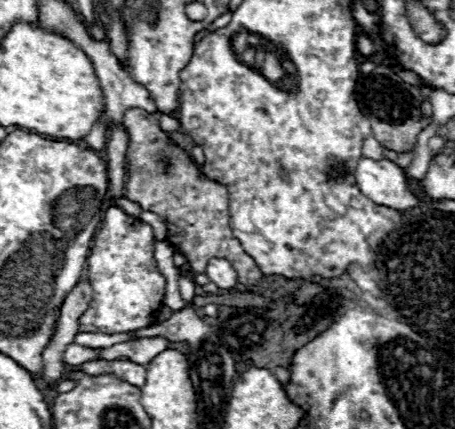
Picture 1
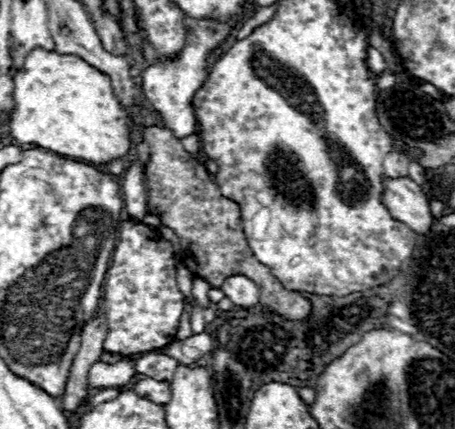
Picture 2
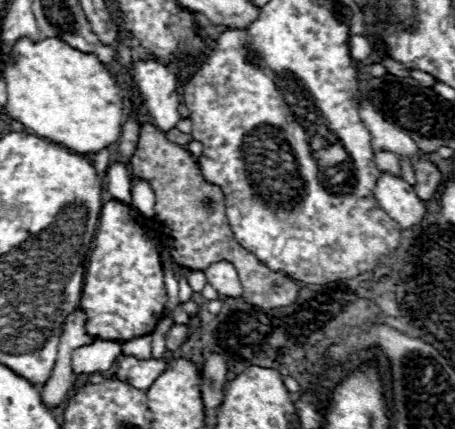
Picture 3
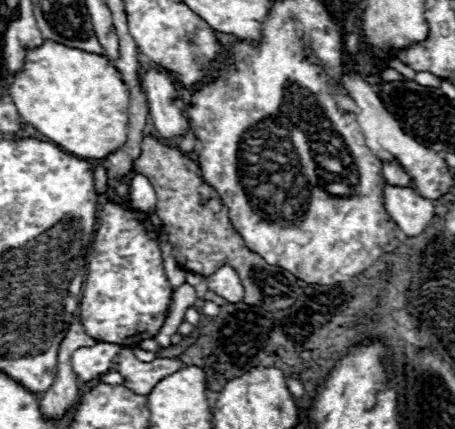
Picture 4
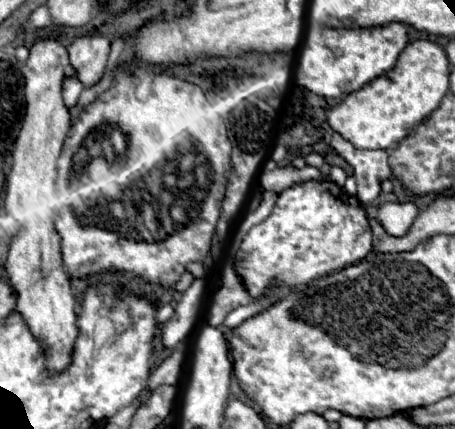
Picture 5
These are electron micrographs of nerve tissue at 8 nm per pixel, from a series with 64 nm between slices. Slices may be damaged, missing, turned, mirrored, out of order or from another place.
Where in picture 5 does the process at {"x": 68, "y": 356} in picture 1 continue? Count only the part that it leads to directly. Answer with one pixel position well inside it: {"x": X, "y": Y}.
{"x": 395, "y": 219}

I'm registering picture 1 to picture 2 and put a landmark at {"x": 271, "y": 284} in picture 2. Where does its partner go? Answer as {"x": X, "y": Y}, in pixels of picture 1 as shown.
{"x": 253, "y": 269}

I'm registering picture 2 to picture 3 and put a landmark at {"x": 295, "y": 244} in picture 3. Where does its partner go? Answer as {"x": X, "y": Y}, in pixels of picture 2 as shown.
{"x": 313, "y": 258}

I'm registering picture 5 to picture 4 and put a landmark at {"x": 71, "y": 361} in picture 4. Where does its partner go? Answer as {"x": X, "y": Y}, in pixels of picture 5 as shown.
{"x": 404, "y": 236}

